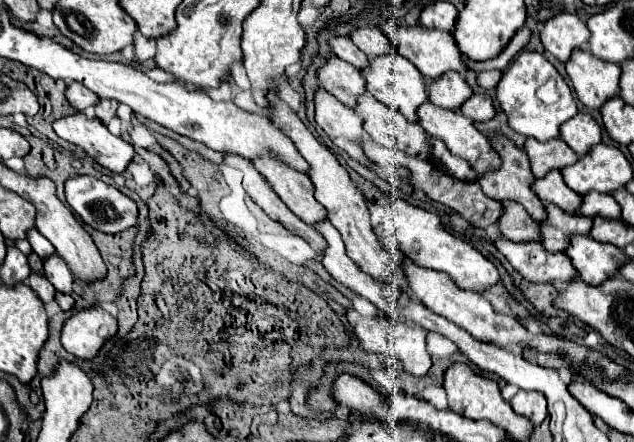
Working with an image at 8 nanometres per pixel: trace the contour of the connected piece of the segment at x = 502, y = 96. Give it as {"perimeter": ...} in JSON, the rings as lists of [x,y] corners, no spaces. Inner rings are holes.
{"perimeter":[[[523,50],[515,56],[497,84],[497,100],[513,130],[523,136],[533,136],[539,142],[547,142],[549,138],[559,136],[559,126],[577,114],[577,104],[563,76],[545,56],[533,50]]]}

